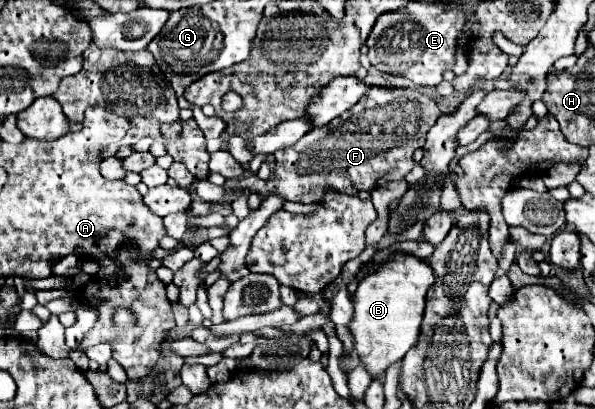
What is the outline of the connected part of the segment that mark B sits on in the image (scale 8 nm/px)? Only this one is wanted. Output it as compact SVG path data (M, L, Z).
M393 252L391 258L373 274L365 276L355 292L355 322L351 332L355 336L355 352L373 378L385 374L387 366L403 358L417 342L425 296L433 286L433 268L423 258L411 252Z

